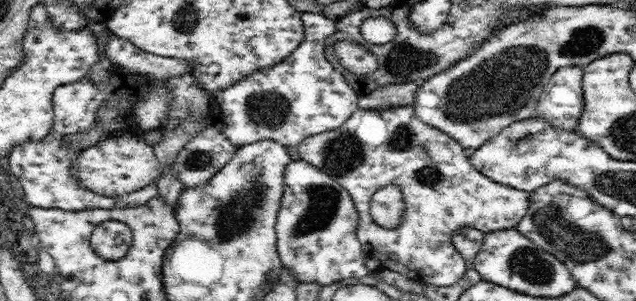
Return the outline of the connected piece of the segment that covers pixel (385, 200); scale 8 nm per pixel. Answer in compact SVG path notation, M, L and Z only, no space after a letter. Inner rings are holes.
M385 186L372 196L370 214L383 228L395 228L404 220L406 203L399 186Z

